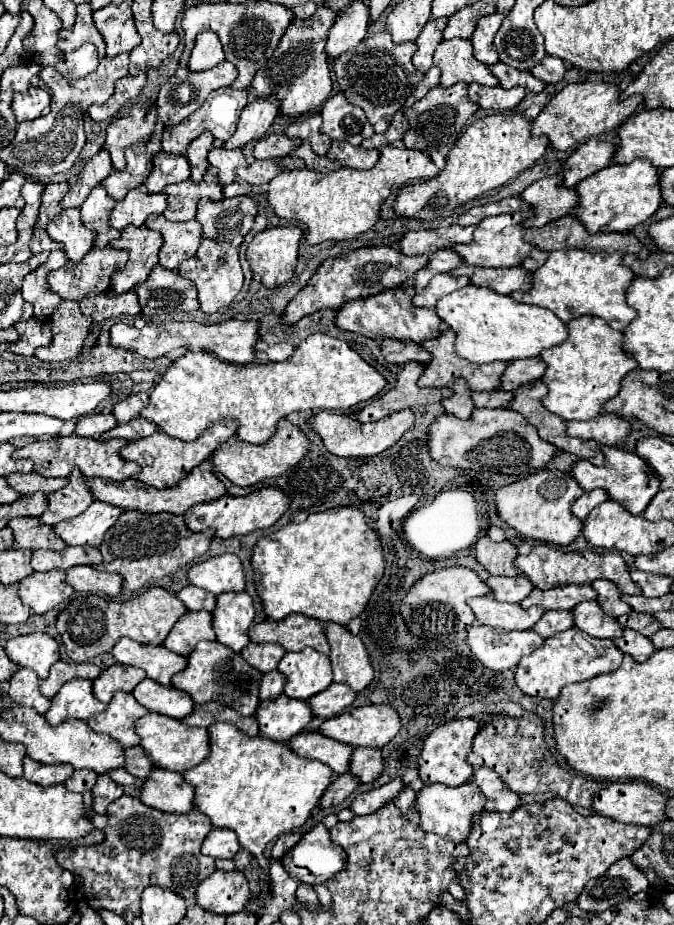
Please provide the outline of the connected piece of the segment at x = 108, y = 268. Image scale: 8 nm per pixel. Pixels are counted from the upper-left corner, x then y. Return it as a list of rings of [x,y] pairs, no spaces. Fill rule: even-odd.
[[[92,246],[90,252],[78,263],[68,261],[65,266],[48,274],[48,286],[56,292],[62,300],[76,300],[80,302],[86,296],[96,296],[110,288],[112,274],[122,270],[128,260],[128,250],[114,250],[114,248],[96,248]]]

